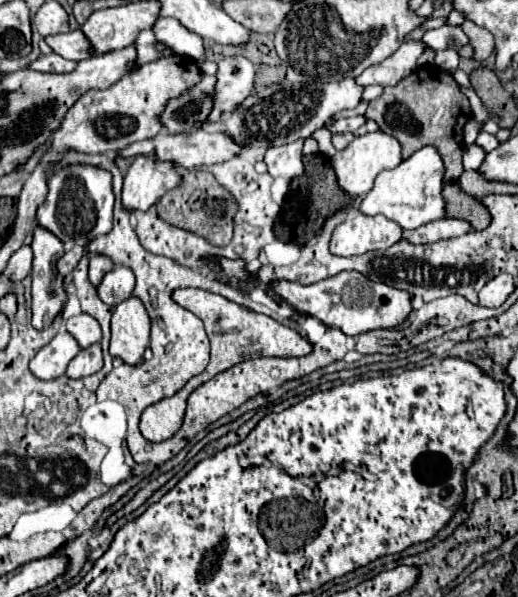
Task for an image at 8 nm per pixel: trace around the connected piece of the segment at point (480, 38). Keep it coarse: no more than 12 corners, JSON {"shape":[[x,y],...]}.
{"shape":[[465,20],[461,28],[471,40],[474,61],[482,62],[494,52],[489,30]]}

